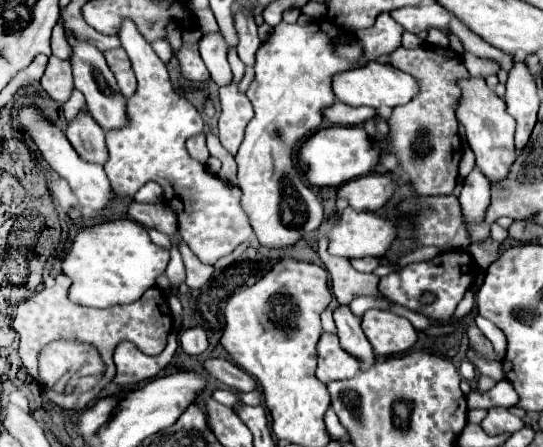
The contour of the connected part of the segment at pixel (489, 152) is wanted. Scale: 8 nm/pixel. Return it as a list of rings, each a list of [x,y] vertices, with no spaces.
[[[470,77],[468,81],[458,83],[464,89],[464,97],[456,109],[458,121],[466,129],[468,143],[476,155],[476,167],[492,181],[500,183],[508,177],[512,161],[516,161],[516,147],[514,147],[514,127],[516,121],[506,113],[506,103],[486,85],[484,79]]]

